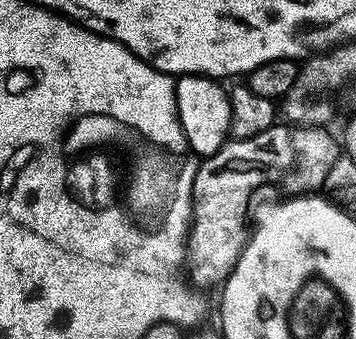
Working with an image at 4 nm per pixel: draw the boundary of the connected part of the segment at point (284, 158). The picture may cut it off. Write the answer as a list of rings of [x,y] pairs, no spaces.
[[[273,126],[249,140],[229,139],[214,155],[199,161],[192,187],[192,227],[186,248],[190,256],[192,252],[196,276],[204,284],[227,280],[239,262],[244,246],[250,239],[248,195],[252,188],[260,188],[263,184],[277,184],[278,187],[285,188],[288,194],[312,194],[323,189],[326,174],[330,174],[330,166],[334,166],[338,155],[337,141],[335,144],[318,126],[280,127]]]

